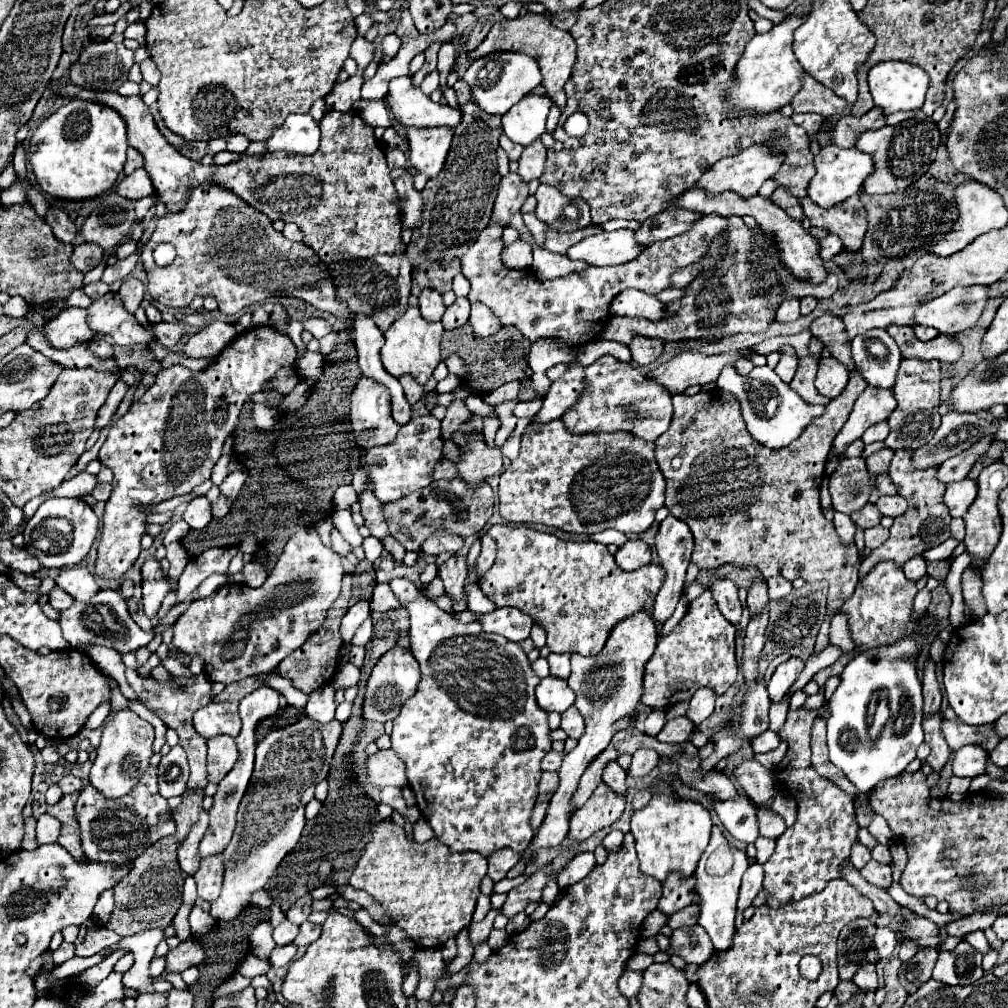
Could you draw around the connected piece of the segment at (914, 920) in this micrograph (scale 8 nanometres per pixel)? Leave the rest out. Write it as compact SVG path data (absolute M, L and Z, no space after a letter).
M908 915L908 921L910 921L908 927L904 927L904 931L902 931L904 937L918 939L922 947L936 947L938 945L940 929L932 921L918 917L918 915L912 915L912 917Z

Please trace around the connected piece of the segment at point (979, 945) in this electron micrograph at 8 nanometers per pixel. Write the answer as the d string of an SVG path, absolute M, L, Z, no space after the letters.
M970 931L966 937L964 937L972 947L976 947L978 951L982 951L982 953L986 953L988 951L988 941L986 941L986 937L984 937L984 933L982 931Z

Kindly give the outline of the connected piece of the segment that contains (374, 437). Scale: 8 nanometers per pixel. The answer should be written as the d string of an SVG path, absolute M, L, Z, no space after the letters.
M362 377L352 393L352 437L360 449L394 443L400 425L390 415L390 395L374 379Z

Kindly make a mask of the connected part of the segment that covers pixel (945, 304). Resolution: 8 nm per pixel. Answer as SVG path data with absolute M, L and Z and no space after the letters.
M984 285L954 287L926 305L920 305L914 313L914 321L916 325L934 327L944 335L960 333L978 321L986 299L988 293Z

